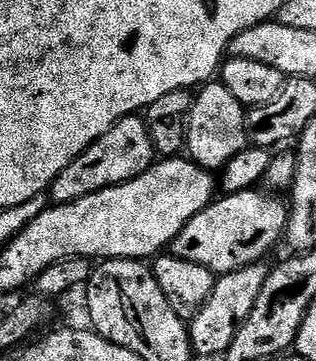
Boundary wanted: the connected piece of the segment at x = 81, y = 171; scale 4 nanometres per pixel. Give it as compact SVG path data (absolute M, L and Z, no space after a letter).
M142 116L122 118L100 140L96 140L80 156L76 156L56 176L56 180L50 185L49 197L55 203L75 202L89 194L95 194L97 190L112 188L140 176L156 161L156 151L152 144L152 136L146 127L146 119Z

